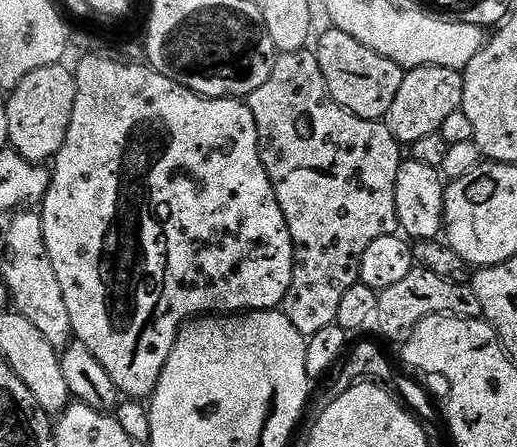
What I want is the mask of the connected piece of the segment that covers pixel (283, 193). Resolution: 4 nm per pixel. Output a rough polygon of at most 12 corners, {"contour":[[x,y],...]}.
{"contour":[[315,52],[246,98],[294,247],[282,311],[336,324],[398,229],[401,142]]}

